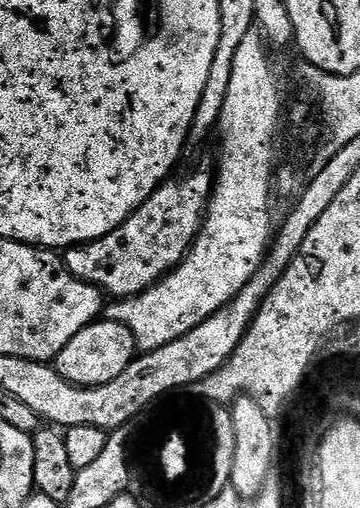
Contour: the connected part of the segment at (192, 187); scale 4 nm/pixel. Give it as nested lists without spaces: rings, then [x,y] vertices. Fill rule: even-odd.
[[[193,171],[182,179],[170,178],[161,184],[157,191],[145,202],[119,229],[107,233],[90,243],[80,243],[78,247],[70,247],[64,252],[65,268],[75,277],[95,285],[106,296],[114,300],[130,299],[143,293],[148,287],[154,287],[165,276],[176,269],[185,260],[197,234],[201,231],[201,224],[205,221],[205,210],[209,207],[209,199],[213,196],[215,175],[210,171]]]

